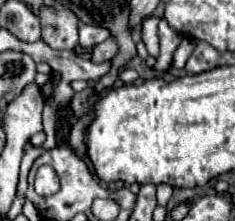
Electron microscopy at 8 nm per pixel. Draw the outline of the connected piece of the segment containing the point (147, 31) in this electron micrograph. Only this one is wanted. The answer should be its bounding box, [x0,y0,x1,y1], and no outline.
[141,17,159,57]

